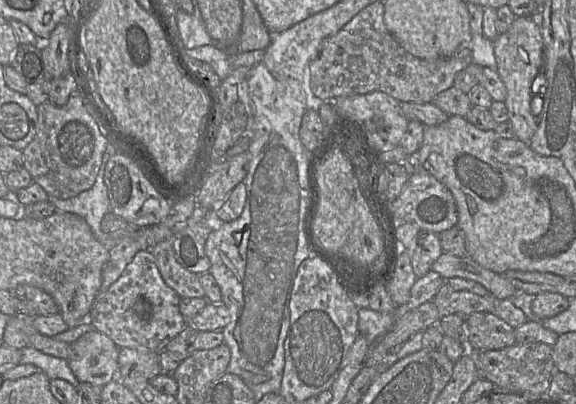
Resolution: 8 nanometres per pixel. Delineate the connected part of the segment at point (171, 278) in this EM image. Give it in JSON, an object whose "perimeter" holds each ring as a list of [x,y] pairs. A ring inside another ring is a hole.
{"perimeter":[[[164,240],[150,250],[155,257],[164,282],[182,299],[205,298],[200,276],[183,268],[176,260],[173,240]]]}

